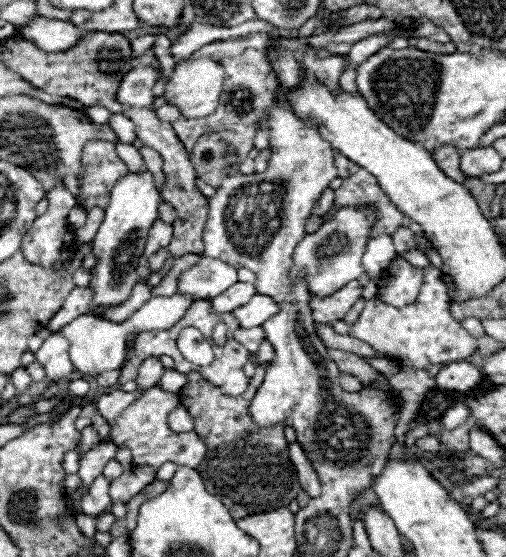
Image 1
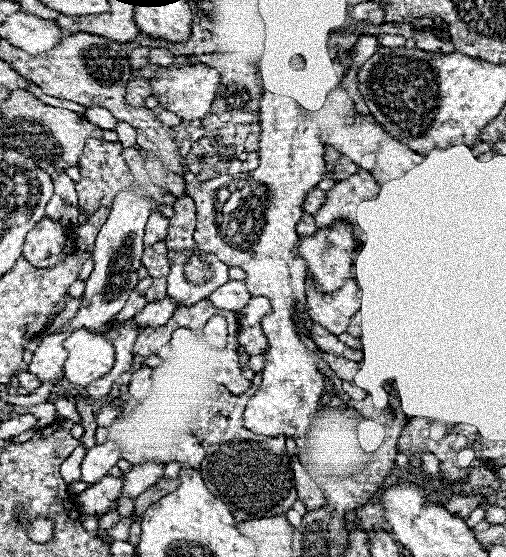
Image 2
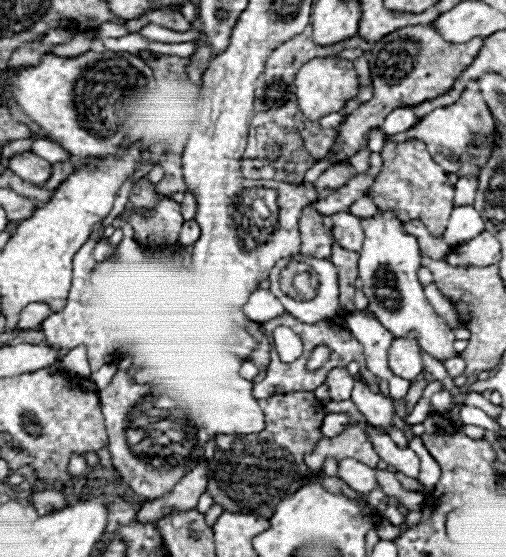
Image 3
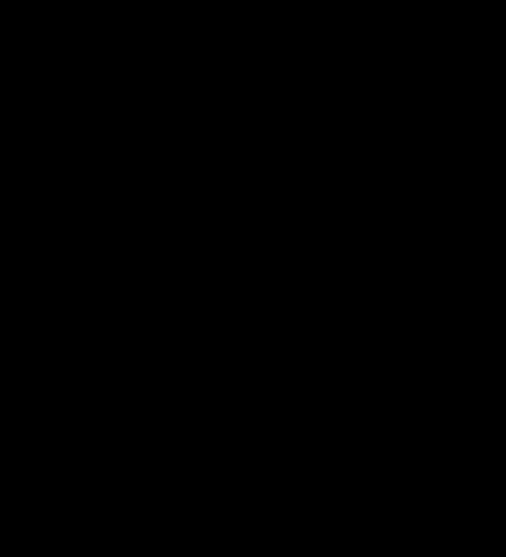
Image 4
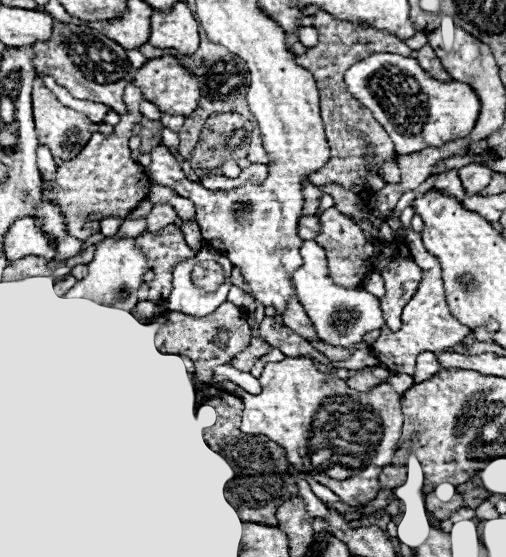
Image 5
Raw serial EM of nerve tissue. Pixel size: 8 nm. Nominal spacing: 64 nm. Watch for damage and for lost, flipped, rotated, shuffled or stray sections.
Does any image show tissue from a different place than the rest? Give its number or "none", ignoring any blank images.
none

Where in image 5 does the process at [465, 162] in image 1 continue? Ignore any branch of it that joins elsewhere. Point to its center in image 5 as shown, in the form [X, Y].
[475, 177]

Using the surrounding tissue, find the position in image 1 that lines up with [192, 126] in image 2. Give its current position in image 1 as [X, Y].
[194, 123]

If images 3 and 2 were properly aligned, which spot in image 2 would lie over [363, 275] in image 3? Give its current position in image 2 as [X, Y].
[140, 266]

